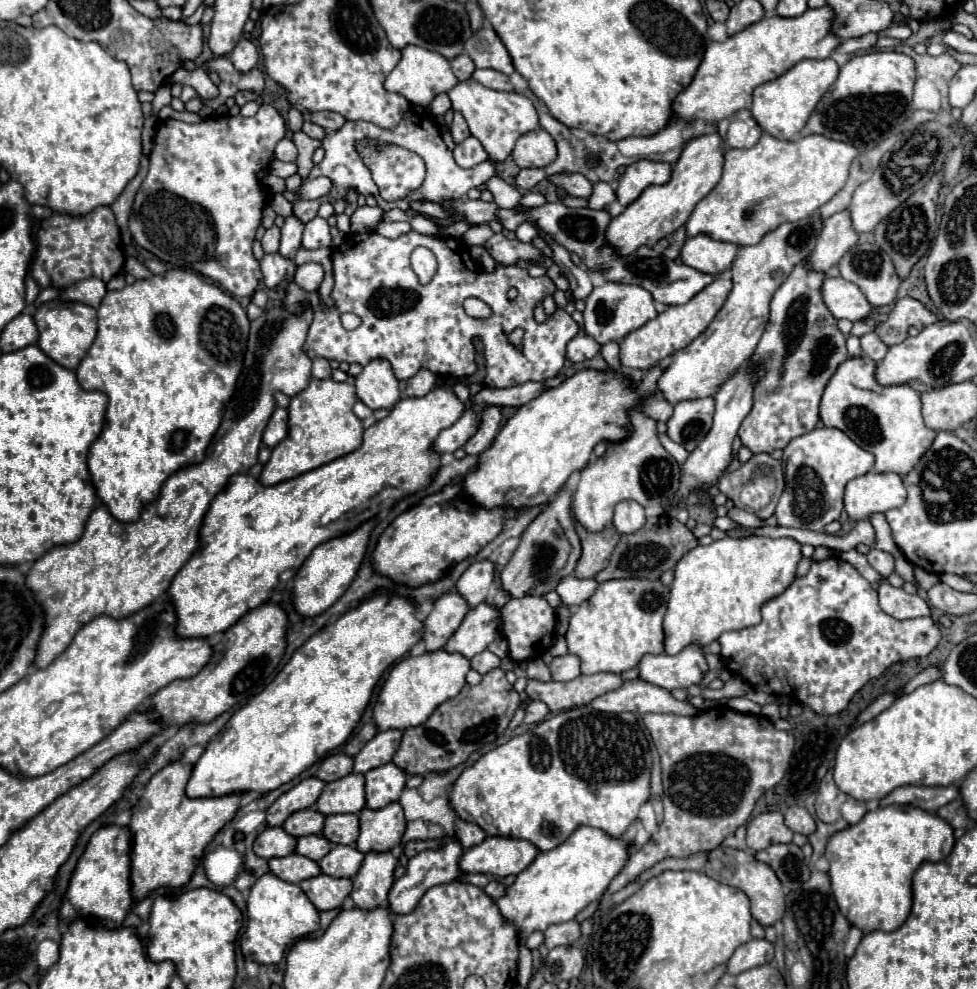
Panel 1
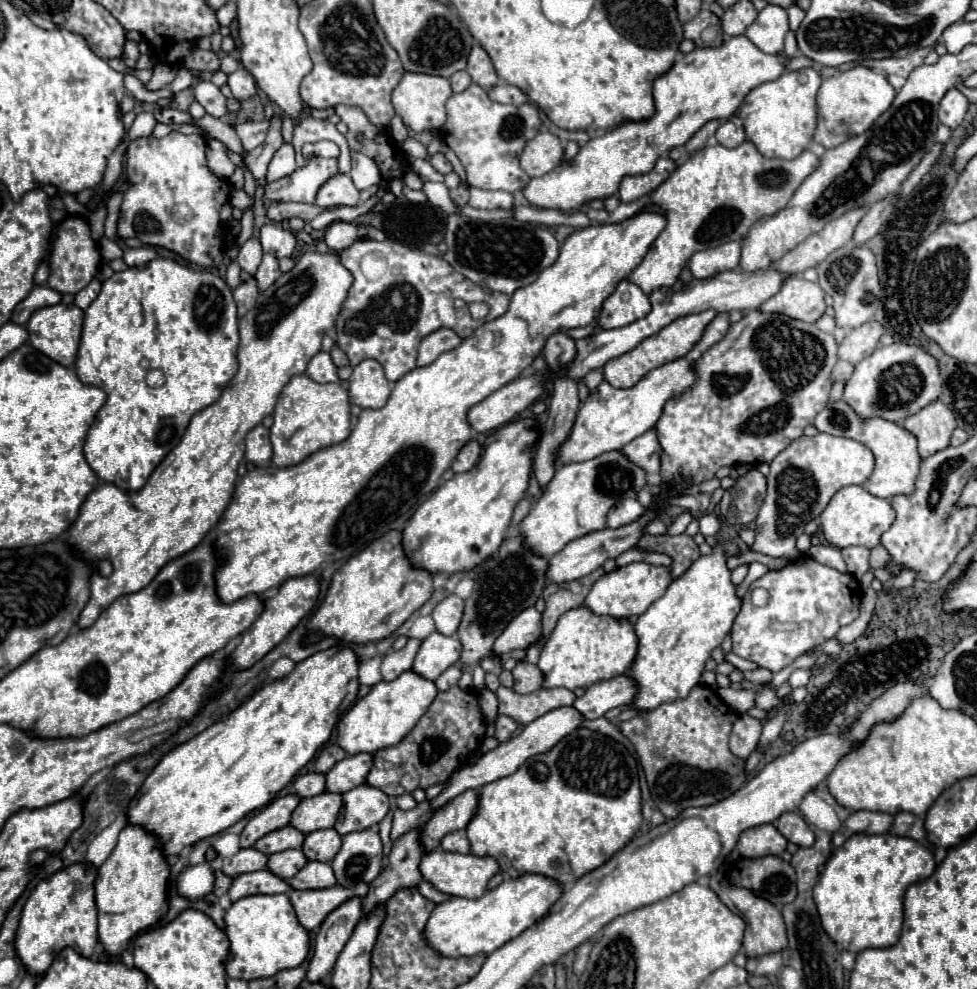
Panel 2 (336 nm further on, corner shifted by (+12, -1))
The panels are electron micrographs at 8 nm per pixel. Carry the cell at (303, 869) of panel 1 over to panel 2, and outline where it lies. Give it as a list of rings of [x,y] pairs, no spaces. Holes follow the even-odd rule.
[[[260,869],[254,873],[242,873],[234,879],[232,887],[230,887],[230,899],[238,901],[246,895],[256,895],[256,893],[288,893],[290,885],[276,877],[274,873],[270,873],[268,869]]]

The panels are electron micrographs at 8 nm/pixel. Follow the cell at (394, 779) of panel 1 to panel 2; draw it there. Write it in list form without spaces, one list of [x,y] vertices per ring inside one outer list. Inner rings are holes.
[[[358,785],[344,793],[344,807],[334,829],[340,835],[368,829],[382,821],[382,817],[390,811],[390,799],[382,789],[372,785]]]

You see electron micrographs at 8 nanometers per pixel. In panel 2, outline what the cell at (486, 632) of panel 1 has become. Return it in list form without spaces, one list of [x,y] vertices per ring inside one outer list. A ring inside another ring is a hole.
[[[434,631],[422,641],[412,669],[416,669],[416,673],[420,673],[422,677],[434,681],[448,667],[458,663],[460,653],[462,653],[462,643],[458,641],[456,635],[446,637],[438,631]]]

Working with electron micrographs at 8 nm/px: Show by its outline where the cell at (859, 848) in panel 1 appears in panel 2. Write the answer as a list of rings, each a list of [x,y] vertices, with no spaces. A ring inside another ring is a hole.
[[[856,833],[846,839],[826,861],[818,881],[818,913],[824,931],[838,945],[850,953],[860,953],[868,947],[890,947],[898,941],[902,929],[902,901],[908,885],[928,879],[936,869],[932,853],[910,837],[894,837],[892,833],[868,835]]]

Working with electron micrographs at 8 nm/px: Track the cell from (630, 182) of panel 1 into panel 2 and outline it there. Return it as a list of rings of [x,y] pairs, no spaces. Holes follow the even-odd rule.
[[[662,157],[658,159],[658,163],[654,165],[652,171],[642,173],[642,175],[634,175],[634,177],[624,177],[618,189],[618,197],[622,203],[630,203],[640,199],[642,195],[654,191],[662,181],[666,181],[666,177],[674,171],[674,161],[670,157]]]

